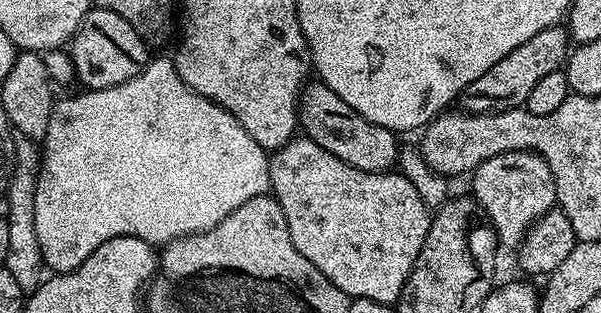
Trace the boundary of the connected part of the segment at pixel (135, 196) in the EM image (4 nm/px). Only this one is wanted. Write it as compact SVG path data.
M169 56L158 57L146 62L145 67L136 74L132 79L128 79L124 83L120 83L116 87L108 87L107 89L86 89L78 93L75 97L66 97L55 104L52 111L52 119L48 123L48 131L44 138L44 144L41 146L41 173L38 175L38 186L35 189L35 225L36 238L39 240L42 259L47 270L54 273L70 273L76 267L80 267L84 263L84 259L88 259L88 255L92 255L92 251L96 251L96 247L100 247L104 243L108 243L108 239L116 239L117 237L139 237L155 247L165 246L167 243L177 241L179 237L189 237L191 233L207 233L210 229L215 229L224 218L232 211L236 211L236 207L240 207L244 203L248 203L248 199L256 199L257 197L269 194L270 187L270 157L267 150L260 147L260 143L256 143L256 139L252 139L252 135L248 135L248 131L244 131L244 127L235 119L228 111L224 111L224 107L220 107L214 101L208 100L204 95L200 95L196 91L192 91L192 87L188 87L188 83L184 83L184 79L180 79L180 75L176 71L173 60Z

